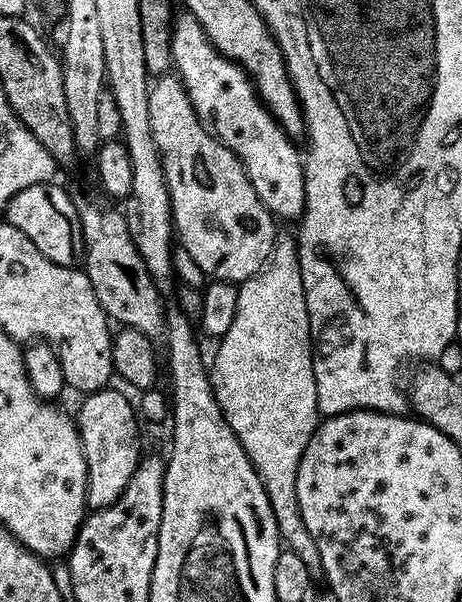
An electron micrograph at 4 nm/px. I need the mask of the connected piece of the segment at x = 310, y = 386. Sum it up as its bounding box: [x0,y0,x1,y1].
[209,233,323,580]

